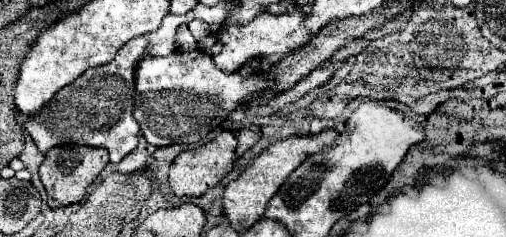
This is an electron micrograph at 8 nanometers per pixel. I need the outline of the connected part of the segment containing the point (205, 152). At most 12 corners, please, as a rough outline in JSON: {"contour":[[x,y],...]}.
{"contour":[[234,134],[178,154],[176,196],[202,196],[232,170]]}

